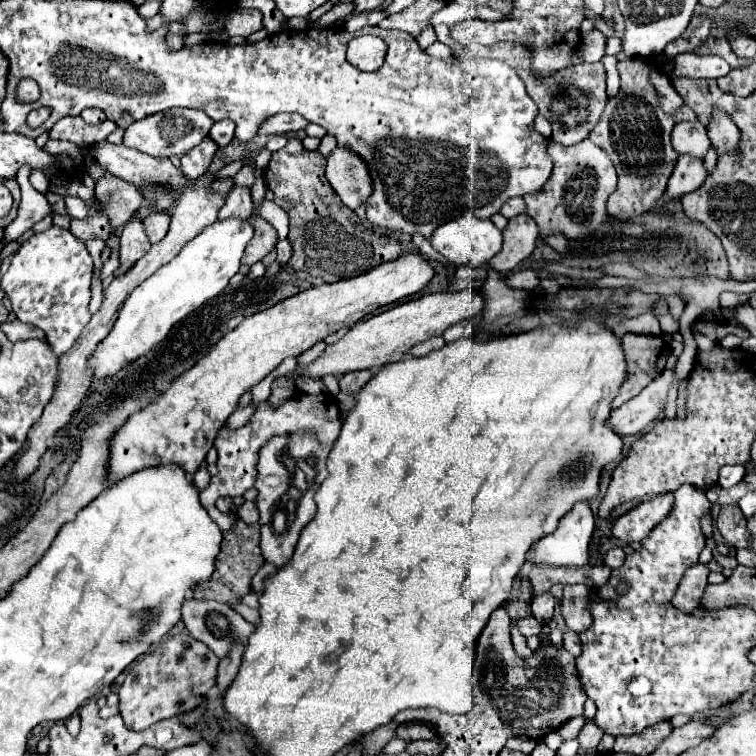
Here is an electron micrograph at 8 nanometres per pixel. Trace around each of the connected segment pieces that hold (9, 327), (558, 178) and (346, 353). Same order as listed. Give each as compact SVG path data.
M19 320L1 324L1 330L7 334L7 338L9 338L11 342L17 342L17 340L29 340L29 338L39 338L39 340L45 338L43 330L39 330L39 328L31 326L31 324L23 324L23 322L19 322Z
M583 140L573 146L561 146L551 142L547 154L553 160L553 172L545 186L533 194L525 194L527 214L539 224L543 236L561 232L567 238L587 238L591 236L607 218L605 202L615 192L617 170L605 150L597 148L591 140Z
M461 290L461 292L439 292L439 294L427 294L419 300L409 300L403 304L397 304L385 312L373 314L367 320L359 320L355 326L349 328L349 332L337 340L335 344L329 344L325 352L313 360L311 364L299 364L297 366L297 378L313 378L323 380L325 376L343 376L355 370L371 370L385 366L389 362L401 360L409 350L429 340L431 336L443 334L449 326L459 322L461 318L473 318L483 312L483 298L477 290Z

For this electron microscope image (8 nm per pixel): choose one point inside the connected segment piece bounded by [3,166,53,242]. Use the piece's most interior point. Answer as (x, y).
(34, 206)

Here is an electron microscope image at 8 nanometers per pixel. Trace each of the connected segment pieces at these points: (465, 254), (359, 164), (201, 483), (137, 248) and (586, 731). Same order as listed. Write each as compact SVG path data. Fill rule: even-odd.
M461 214L445 224L441 224L429 238L431 246L441 254L445 256L447 262L451 264L465 264L465 266L473 266L473 268L479 268L479 266L485 266L499 250L501 250L501 244L503 244L503 238L501 238L501 230L495 228L495 224L487 218L487 220L481 220L477 218L475 214Z
M335 148L325 166L325 176L341 202L351 210L365 206L369 194L373 194L373 180L369 178L369 166L359 154L349 148Z
M205 464L199 466L199 470L193 474L193 482L195 482L195 486L197 486L199 490L205 490L205 488L207 488L209 478L211 478L211 474L207 472L207 466L205 466Z
M143 218L129 220L121 232L121 250L119 250L121 274L127 272L143 254L147 254L149 248L151 248L151 242L149 242L149 236L145 234Z
M587 720L585 726L583 726L583 730L579 732L577 740L579 740L579 746L583 750L595 750L597 744L599 744L599 740L601 740L601 728L597 728L595 722Z

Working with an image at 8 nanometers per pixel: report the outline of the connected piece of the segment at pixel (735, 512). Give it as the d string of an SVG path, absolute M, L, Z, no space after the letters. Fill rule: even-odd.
M737 504L723 506L717 518L717 528L725 540L725 544L741 544L741 548L749 546L747 520Z

